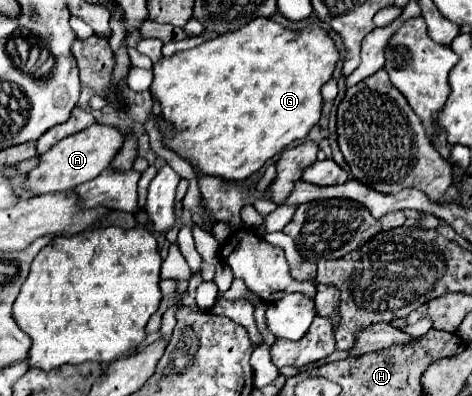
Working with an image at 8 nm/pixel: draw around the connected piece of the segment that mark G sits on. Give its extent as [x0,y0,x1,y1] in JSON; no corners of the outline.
[151,18,341,180]

